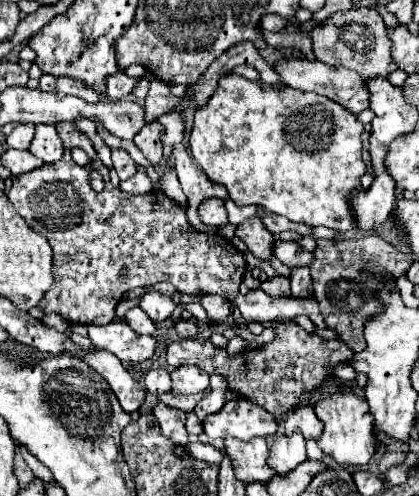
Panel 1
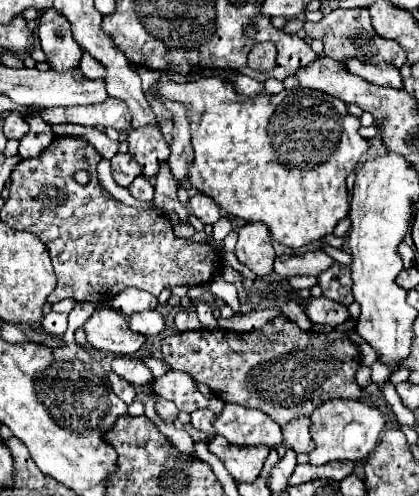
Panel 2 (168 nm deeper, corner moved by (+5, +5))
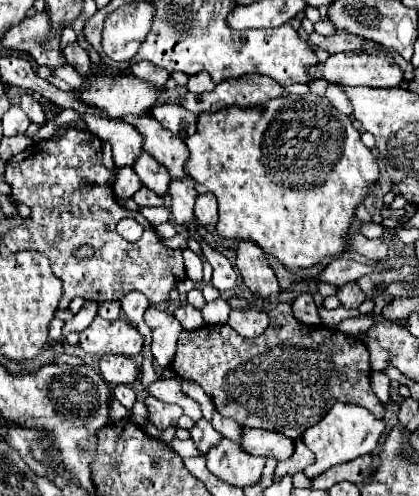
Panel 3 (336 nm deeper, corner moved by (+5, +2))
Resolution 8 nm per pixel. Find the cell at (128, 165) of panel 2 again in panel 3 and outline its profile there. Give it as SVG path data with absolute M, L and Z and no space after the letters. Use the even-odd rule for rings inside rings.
M121 167L115 170L114 194L119 199L129 199L143 185L133 167Z

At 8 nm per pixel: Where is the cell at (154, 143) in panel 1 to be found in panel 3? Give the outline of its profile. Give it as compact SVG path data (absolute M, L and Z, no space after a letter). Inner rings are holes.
M141 151L137 163L133 165L133 169L137 171L137 175L141 177L143 185L149 187L151 191L155 191L157 195L165 195L167 193L167 185L169 185L169 171L165 171L161 167L161 163L157 163L153 159L153 155L149 155L147 151Z

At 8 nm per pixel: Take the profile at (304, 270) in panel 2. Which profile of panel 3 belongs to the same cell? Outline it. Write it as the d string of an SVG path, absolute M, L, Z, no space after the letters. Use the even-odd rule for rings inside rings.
M337 257L315 279L321 281L321 283L331 283L335 287L341 287L347 281L357 281L359 277L369 275L373 271L383 271L383 265L373 265L371 267L371 265L363 265L363 263L345 259L345 257Z

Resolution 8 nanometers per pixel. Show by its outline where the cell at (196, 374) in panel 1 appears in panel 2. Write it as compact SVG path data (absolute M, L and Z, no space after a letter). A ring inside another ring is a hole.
M169 370L165 376L157 378L153 382L153 390L165 398L165 400L171 400L175 402L175 406L181 410L181 412L193 412L193 410L211 410L213 414L219 416L221 408L223 408L223 400L217 400L215 396L213 398L205 398L197 386L195 386L195 380L185 374L185 372L175 372L175 370Z

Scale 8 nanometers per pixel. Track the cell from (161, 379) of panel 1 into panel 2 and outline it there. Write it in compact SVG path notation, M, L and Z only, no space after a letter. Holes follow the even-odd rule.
M119 356L111 362L111 370L125 378L133 386L147 386L153 382L153 374L137 356Z

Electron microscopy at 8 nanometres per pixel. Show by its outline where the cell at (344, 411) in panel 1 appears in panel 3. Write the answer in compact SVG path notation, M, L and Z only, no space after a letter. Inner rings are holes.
M335 403L331 407L331 411L317 425L309 427L303 433L305 445L315 453L315 463L305 469L305 475L311 479L311 477L327 471L333 465L347 463L361 455L371 453L377 447L383 431L385 431L383 419L373 417L369 411L365 411L365 407L357 407L357 405L349 405L349 403Z

